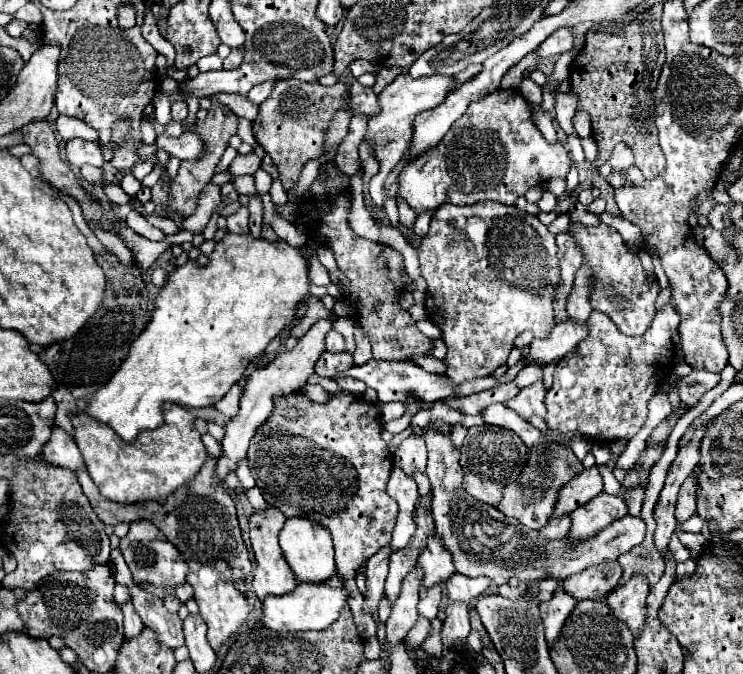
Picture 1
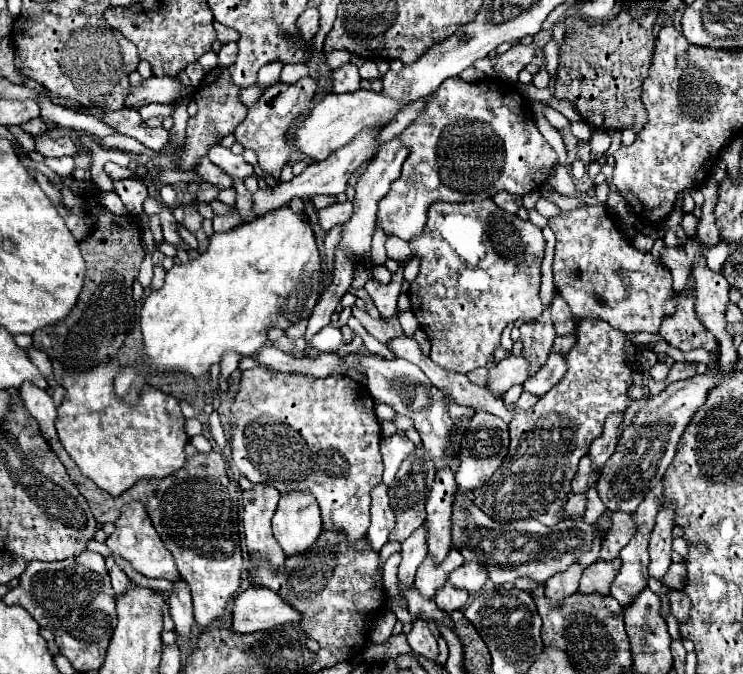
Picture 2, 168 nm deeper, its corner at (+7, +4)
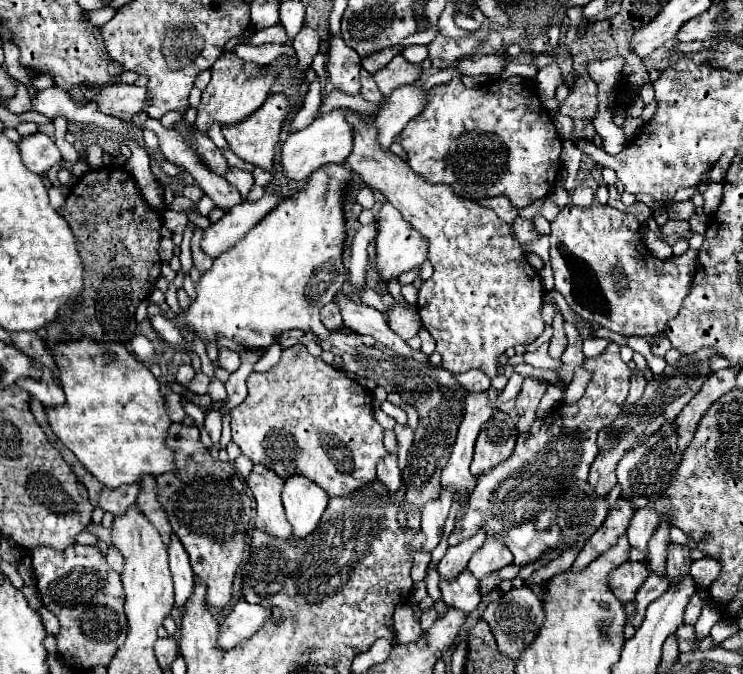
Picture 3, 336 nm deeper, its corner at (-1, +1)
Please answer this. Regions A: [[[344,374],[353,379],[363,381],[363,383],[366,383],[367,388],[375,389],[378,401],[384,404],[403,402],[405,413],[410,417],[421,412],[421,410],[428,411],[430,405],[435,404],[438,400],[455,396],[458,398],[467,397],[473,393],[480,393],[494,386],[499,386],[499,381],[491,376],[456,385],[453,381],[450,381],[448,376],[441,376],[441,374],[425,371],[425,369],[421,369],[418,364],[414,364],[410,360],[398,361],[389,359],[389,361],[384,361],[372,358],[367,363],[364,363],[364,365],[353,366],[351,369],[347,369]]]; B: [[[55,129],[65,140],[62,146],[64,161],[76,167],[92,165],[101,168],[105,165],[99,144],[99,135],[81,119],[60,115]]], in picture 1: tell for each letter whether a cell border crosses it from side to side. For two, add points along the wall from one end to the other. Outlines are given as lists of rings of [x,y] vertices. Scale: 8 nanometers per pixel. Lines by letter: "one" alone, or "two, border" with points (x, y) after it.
A: two, border (402, 401), (407, 396), (413, 395), (421, 397), (429, 405)
B: two, border (65, 142), (73, 137), (98, 142)

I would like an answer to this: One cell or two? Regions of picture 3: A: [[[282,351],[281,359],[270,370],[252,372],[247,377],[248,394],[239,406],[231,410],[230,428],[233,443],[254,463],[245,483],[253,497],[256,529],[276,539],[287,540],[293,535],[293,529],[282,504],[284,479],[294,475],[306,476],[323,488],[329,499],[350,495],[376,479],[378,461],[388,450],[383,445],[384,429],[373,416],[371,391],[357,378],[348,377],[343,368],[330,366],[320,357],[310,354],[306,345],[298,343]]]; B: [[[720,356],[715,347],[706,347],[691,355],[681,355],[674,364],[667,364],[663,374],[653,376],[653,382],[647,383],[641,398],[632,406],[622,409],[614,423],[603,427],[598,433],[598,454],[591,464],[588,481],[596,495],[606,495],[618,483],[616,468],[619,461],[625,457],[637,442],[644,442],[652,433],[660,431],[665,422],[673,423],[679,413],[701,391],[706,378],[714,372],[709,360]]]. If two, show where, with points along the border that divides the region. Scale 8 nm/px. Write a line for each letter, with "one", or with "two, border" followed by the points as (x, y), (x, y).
A: two, border (254, 464), (261, 463), (284, 478)
B: one

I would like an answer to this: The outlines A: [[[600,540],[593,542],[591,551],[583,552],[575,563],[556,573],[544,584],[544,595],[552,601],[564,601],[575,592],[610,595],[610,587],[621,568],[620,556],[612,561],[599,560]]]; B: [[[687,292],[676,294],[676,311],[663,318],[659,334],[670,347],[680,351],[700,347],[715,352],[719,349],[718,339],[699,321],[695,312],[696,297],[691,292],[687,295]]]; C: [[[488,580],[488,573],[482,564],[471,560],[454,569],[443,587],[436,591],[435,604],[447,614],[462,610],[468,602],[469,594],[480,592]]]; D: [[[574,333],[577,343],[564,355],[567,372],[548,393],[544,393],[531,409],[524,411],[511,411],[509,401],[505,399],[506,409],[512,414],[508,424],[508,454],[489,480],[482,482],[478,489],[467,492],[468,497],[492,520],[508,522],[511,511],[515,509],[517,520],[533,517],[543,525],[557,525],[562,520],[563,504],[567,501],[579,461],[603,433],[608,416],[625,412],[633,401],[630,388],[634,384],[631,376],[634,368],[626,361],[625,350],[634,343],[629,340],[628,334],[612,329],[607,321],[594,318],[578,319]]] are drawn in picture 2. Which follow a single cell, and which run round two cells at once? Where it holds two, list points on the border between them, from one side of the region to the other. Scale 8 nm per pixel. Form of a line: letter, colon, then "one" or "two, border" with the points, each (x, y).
A: two, border (598, 560), (591, 562), (582, 571), (578, 580), (577, 591)
B: one
C: two, border (447, 582), (458, 588), (469, 593)
D: one

